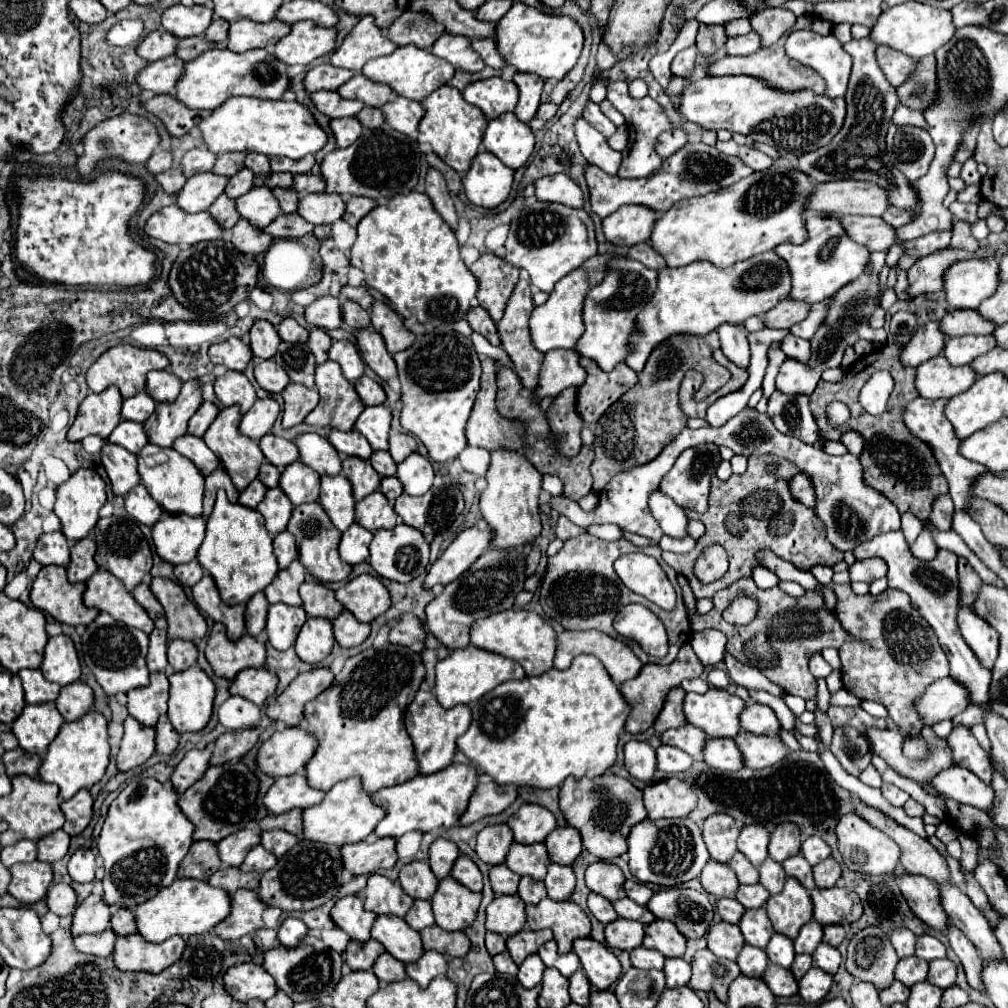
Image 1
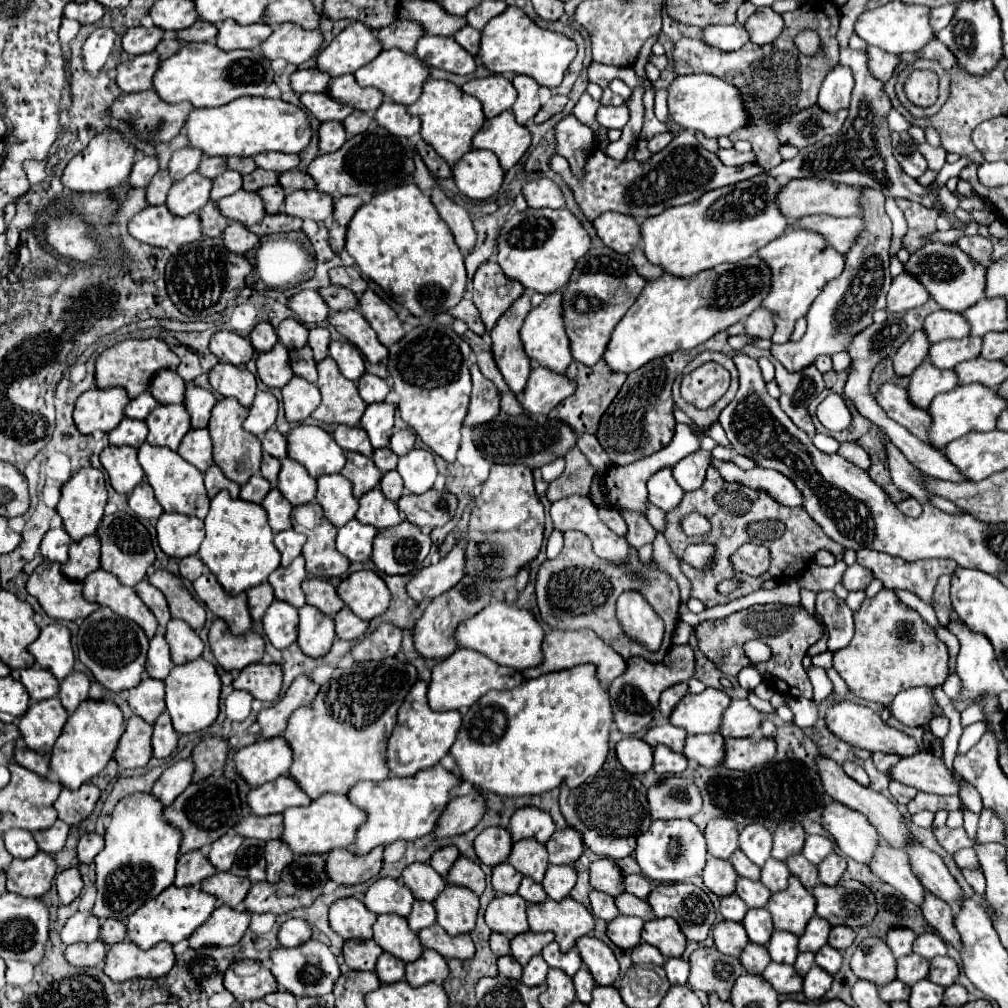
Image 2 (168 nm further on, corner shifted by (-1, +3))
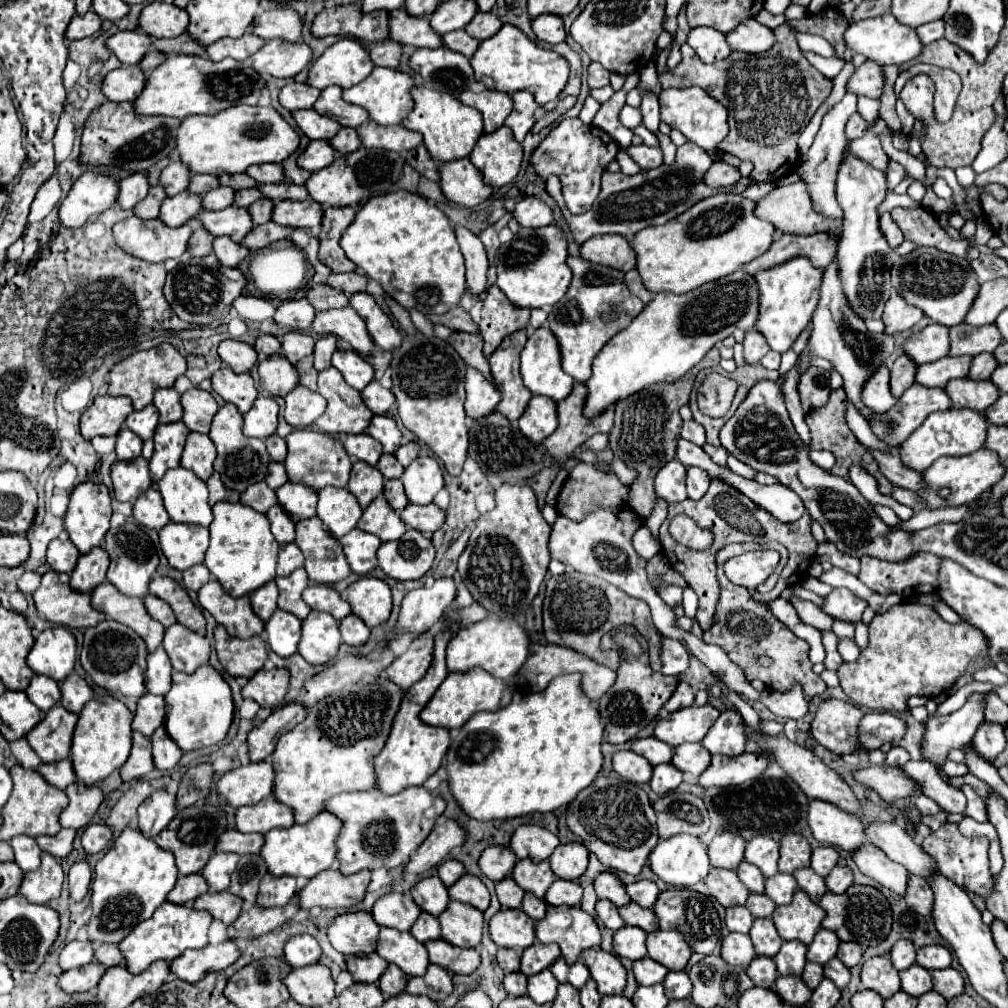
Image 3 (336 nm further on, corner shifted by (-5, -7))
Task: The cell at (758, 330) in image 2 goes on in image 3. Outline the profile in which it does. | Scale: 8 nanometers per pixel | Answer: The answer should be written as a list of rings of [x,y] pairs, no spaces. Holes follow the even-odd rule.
[[[750,330],[746,332],[744,338],[744,358],[748,364],[756,364],[760,362],[760,358],[770,350],[766,338],[762,338],[762,334],[758,330]]]

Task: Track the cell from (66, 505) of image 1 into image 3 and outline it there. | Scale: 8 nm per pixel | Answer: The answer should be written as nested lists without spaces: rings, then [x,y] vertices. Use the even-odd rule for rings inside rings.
[[[82,482],[74,488],[64,514],[64,526],[80,554],[100,546],[100,540],[110,528],[110,516],[110,492],[104,484]]]

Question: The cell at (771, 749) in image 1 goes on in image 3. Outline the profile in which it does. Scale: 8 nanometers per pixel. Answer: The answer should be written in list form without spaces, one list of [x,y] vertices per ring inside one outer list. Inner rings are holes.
[[[744,752],[740,756],[712,756],[710,768],[698,778],[704,788],[710,786],[736,786],[746,780],[758,778],[770,764],[766,752]]]

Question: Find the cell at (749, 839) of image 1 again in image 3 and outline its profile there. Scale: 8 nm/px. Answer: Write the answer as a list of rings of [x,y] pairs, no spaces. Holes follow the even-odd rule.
[[[754,836],[746,846],[746,860],[760,868],[760,872],[768,878],[778,872],[778,842],[768,836]]]

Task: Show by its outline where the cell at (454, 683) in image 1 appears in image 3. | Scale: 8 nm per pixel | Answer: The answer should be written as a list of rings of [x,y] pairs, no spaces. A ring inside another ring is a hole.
[[[472,668],[468,672],[450,672],[446,676],[446,680],[440,684],[440,688],[436,690],[436,694],[430,698],[430,702],[426,704],[426,708],[420,712],[420,718],[426,724],[454,730],[454,728],[464,726],[466,720],[480,710],[496,712],[496,710],[508,706],[514,692],[516,692],[516,688],[512,684],[508,684],[500,678],[494,678],[492,674],[488,674],[482,668]]]

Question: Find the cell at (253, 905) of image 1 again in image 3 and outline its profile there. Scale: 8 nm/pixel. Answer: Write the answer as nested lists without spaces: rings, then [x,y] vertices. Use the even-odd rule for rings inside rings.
[[[224,940],[218,946],[204,946],[202,950],[186,950],[182,958],[176,958],[170,962],[170,970],[186,980],[186,982],[198,982],[198,978],[204,978],[208,972],[224,970],[226,966],[234,964],[240,958],[240,950],[234,940]]]

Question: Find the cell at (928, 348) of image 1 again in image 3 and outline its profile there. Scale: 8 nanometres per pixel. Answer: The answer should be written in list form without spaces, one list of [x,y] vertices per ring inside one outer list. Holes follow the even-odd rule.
[[[906,354],[896,358],[896,362],[892,364],[892,378],[890,378],[890,390],[896,398],[900,398],[904,390],[908,390],[914,384],[916,368],[918,366]]]

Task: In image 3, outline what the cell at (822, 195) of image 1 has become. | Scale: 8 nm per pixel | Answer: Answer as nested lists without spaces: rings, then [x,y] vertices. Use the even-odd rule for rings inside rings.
[[[806,182],[776,186],[766,198],[762,198],[758,202],[758,218],[772,222],[778,230],[782,230],[786,234],[814,234],[814,232],[826,232],[826,230],[840,230],[842,228],[840,218],[826,218],[824,214],[818,214],[814,210]]]

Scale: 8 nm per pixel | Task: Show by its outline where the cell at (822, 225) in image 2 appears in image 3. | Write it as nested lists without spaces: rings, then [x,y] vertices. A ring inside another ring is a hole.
[[[816,232],[816,234],[782,234],[776,238],[766,250],[766,254],[758,256],[754,262],[748,262],[746,272],[754,274],[766,266],[776,266],[778,262],[786,262],[794,256],[808,256],[814,266],[828,266],[834,262],[838,250],[838,240],[834,234]]]

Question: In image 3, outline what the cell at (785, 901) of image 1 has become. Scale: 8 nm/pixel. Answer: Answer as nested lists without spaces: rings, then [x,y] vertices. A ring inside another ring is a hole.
[[[796,890],[790,904],[776,906],[772,920],[782,940],[800,940],[808,946],[824,920],[824,910],[806,892]]]

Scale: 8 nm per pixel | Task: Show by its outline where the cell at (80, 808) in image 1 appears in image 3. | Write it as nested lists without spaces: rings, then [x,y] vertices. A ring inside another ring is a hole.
[[[70,784],[66,788],[66,796],[70,798],[70,804],[60,814],[60,824],[62,828],[74,830],[88,826],[104,800],[104,794],[98,786],[82,786],[82,784]]]

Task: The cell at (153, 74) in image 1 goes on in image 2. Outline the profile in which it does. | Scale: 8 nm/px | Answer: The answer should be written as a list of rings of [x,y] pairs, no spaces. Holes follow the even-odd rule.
[[[156,52],[140,54],[140,56],[134,56],[132,60],[118,64],[118,68],[116,68],[118,88],[126,94],[152,88],[152,76],[158,70],[158,64],[160,64],[160,60],[158,60]]]

